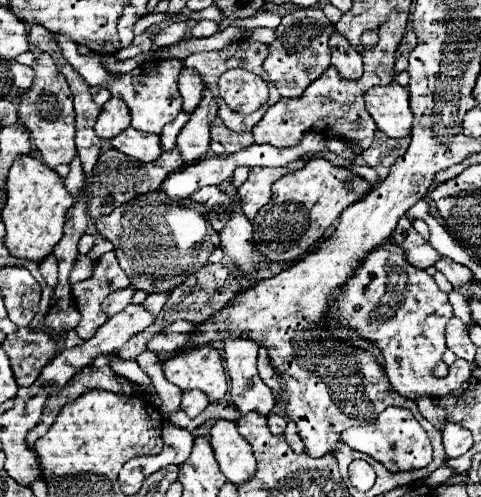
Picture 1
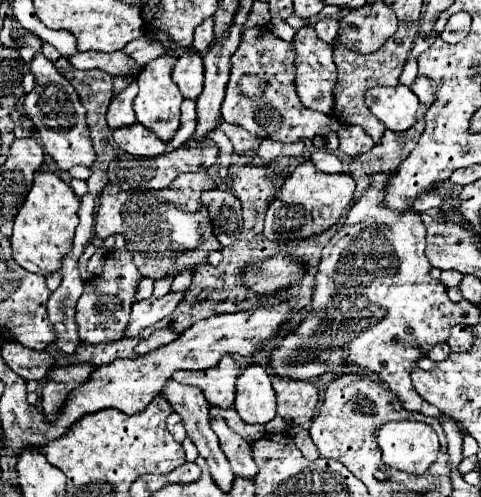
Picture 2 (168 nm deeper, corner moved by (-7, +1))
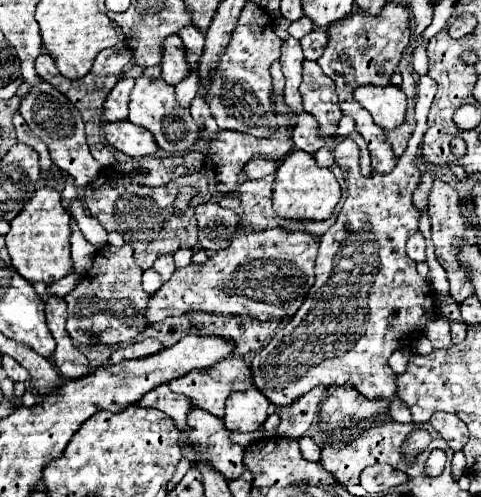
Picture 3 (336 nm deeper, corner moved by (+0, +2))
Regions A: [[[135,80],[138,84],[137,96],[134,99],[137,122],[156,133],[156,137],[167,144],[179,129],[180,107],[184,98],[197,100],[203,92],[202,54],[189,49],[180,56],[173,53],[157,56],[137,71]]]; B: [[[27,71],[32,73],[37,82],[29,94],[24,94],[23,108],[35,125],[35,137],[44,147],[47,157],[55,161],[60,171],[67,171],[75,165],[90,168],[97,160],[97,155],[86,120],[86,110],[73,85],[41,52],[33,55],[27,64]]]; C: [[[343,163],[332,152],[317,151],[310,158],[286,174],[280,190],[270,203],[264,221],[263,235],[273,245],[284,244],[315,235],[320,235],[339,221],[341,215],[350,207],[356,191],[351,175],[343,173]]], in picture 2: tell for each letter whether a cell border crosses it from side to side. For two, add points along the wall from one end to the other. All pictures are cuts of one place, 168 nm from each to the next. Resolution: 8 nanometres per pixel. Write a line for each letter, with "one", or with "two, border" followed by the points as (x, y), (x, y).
A: two, border (178, 56), (172, 66), (170, 77), (184, 97)
B: one
C: two, border (310, 158), (320, 170), (325, 172), (341, 172)

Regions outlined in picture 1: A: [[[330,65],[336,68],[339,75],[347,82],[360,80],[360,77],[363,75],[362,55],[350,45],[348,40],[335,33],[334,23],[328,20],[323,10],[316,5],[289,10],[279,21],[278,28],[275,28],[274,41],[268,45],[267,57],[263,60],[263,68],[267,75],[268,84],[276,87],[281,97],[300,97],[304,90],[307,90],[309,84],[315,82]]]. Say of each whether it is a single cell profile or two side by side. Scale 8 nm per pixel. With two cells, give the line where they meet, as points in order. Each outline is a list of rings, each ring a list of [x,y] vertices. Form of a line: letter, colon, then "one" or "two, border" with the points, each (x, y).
A: two, border (335, 33), (328, 41), (331, 64)

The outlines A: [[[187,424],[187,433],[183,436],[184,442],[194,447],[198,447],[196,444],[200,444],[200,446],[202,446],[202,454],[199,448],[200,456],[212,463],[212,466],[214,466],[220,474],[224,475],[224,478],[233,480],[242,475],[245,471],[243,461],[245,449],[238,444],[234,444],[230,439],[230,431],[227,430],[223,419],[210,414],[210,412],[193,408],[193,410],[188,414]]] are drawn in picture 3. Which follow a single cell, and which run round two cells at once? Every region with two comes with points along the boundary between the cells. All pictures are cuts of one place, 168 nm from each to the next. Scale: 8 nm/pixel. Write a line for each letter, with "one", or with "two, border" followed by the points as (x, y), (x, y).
A: one

